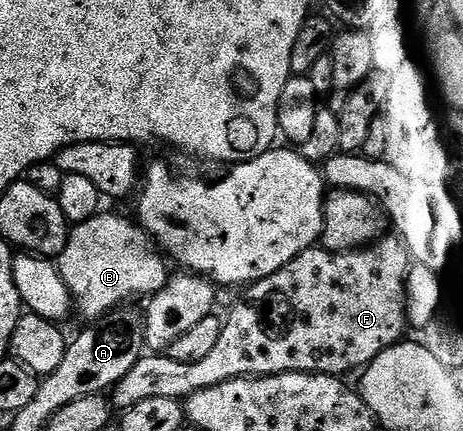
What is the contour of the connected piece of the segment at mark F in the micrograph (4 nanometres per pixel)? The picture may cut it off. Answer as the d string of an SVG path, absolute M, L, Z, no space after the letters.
M401 243L382 244L379 248L375 246L367 246L364 248L355 248L353 252L328 252L321 246L315 246L302 252L296 258L292 258L292 262L288 262L280 270L276 270L276 274L272 274L263 280L257 280L254 284L249 285L245 289L246 292L242 296L242 300L238 300L230 308L230 313L224 316L222 320L222 329L220 330L220 338L216 338L216 346L212 351L200 358L200 362L176 362L176 358L172 358L168 354L144 354L136 362L136 366L132 366L128 370L128 374L124 374L124 378L120 378L118 384L112 389L112 404L115 409L125 410L136 406L136 402L145 402L148 398L172 398L173 400L182 402L186 397L191 396L196 390L204 390L208 386L218 386L220 382L228 382L235 380L241 376L275 376L276 374L288 374L289 372L312 372L324 376L345 377L345 372L350 372L353 368L357 370L365 369L367 364L371 364L385 348L390 347L399 339L398 327L401 326L401 314L398 313L398 279L400 281L408 270L408 257L406 249Z

